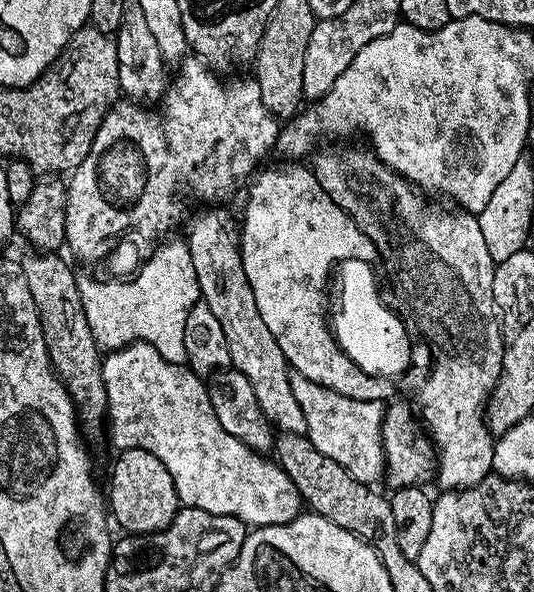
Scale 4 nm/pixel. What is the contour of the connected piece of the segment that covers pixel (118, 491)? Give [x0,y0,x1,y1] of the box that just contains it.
[108,448,180,534]

